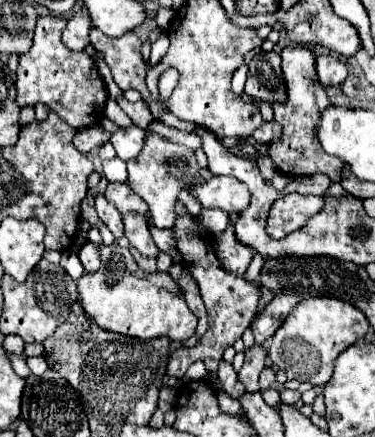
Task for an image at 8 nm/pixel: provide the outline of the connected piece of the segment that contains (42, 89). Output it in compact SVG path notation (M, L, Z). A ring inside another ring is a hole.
M40 17L34 29L34 45L28 53L20 55L18 79L16 79L16 103L20 107L44 103L60 119L74 129L96 125L104 115L104 101L108 99L106 85L90 59L88 53L70 51L62 43L62 29L66 27L64 17Z

